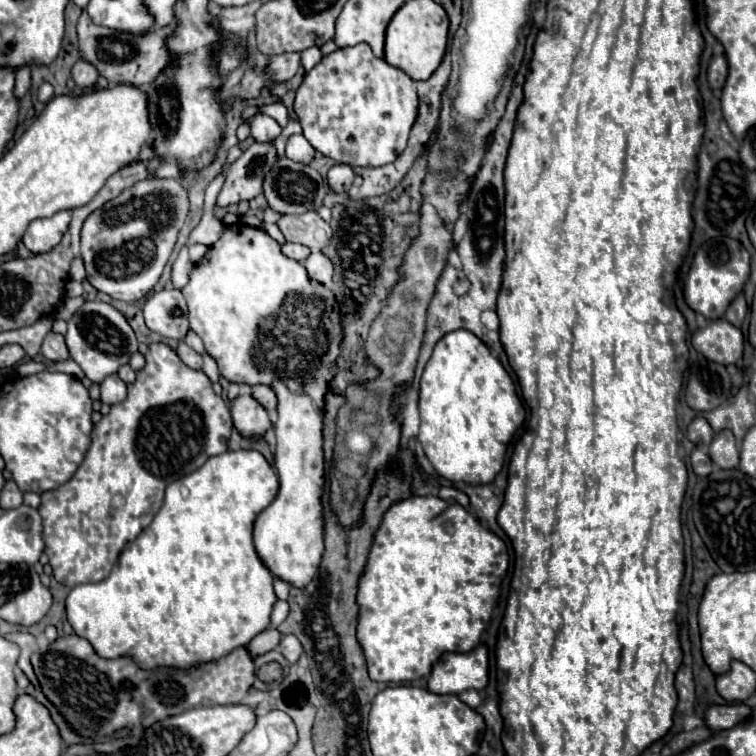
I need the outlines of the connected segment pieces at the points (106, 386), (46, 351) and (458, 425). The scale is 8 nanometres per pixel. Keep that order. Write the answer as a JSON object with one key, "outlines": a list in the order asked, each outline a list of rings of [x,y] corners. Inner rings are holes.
{"outlines":[[[[111,375],[101,383],[101,401],[107,405],[117,405],[127,397],[127,385],[117,377]]],[[[47,333],[43,347],[41,347],[41,355],[49,361],[67,361],[69,359],[69,351],[65,345],[65,337],[61,333]]],[[[467,329],[451,331],[443,337],[443,341],[435,345],[433,355],[427,361],[421,377],[419,415],[421,427],[417,439],[423,445],[423,451],[437,475],[451,483],[463,481],[473,485],[485,485],[495,479],[495,475],[503,467],[509,439],[525,421],[525,409],[517,397],[513,379],[509,377],[501,361],[491,355],[489,347]]]]}

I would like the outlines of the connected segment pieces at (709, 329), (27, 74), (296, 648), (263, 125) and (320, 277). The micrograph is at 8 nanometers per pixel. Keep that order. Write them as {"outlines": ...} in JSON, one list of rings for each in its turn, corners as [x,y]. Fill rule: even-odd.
{"outlines":[[[[719,319],[711,321],[705,329],[699,329],[693,335],[691,345],[707,361],[729,365],[737,363],[737,359],[743,355],[743,333],[725,319]]],[[[21,65],[17,69],[17,81],[15,81],[15,95],[17,97],[23,97],[27,93],[27,89],[31,87],[31,65]]],[[[285,635],[279,643],[279,651],[283,653],[283,657],[289,661],[289,663],[297,663],[301,653],[303,653],[303,645],[301,641],[295,637],[295,635]]],[[[255,115],[251,119],[251,135],[255,137],[255,141],[271,143],[281,135],[281,125],[267,115]]],[[[313,251],[307,259],[305,259],[305,269],[309,273],[311,279],[321,281],[323,285],[331,285],[331,275],[333,275],[333,265],[329,261],[329,257],[323,251]]]]}

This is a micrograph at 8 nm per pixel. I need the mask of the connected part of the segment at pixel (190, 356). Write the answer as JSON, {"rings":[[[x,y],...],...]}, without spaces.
{"rings":[[[181,343],[181,345],[177,347],[177,353],[179,353],[181,361],[183,361],[185,365],[189,365],[191,369],[201,369],[201,367],[203,367],[203,357],[201,357],[195,349],[191,349],[189,345]]]}

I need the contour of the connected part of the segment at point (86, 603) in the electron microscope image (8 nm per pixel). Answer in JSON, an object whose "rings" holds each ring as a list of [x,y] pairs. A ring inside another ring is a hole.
{"rings":[[[225,451],[223,455],[209,457],[205,461],[205,465],[199,467],[195,473],[191,473],[187,477],[181,477],[179,481],[173,481],[171,485],[167,485],[165,501],[163,501],[159,513],[153,517],[151,525],[145,527],[137,535],[137,539],[129,541],[123,547],[117,563],[111,569],[111,575],[107,579],[99,581],[99,583],[77,585],[67,595],[65,611],[67,611],[67,621],[71,623],[73,631],[79,637],[85,637],[99,657],[103,657],[103,659],[117,659],[121,655],[131,655],[141,669],[155,669],[155,667],[191,669],[191,667],[197,667],[197,665],[203,665],[203,663],[209,663],[209,661],[219,661],[225,655],[229,655],[233,649],[249,645],[249,641],[257,633],[261,633],[261,631],[265,631],[269,627],[269,623],[271,623],[271,609],[273,609],[273,605],[277,601],[275,591],[273,591],[273,573],[261,561],[261,557],[257,555],[257,551],[253,547],[253,523],[255,523],[255,517],[275,499],[277,489],[279,489],[277,475],[275,475],[271,465],[265,461],[265,457],[259,451]]]}

